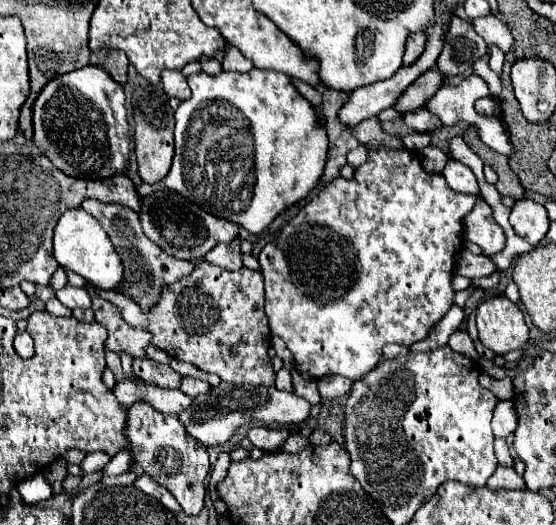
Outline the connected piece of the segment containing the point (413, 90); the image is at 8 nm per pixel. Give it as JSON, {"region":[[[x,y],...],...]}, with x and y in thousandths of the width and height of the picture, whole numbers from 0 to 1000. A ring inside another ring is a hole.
{"region":[[[772,131],[768,139],[761,139],[746,158],[739,158],[728,170],[728,177],[718,185],[718,192],[710,196],[707,208],[721,219],[739,215],[739,211],[761,204],[793,162],[797,162],[797,143],[782,139],[782,131]]]}

